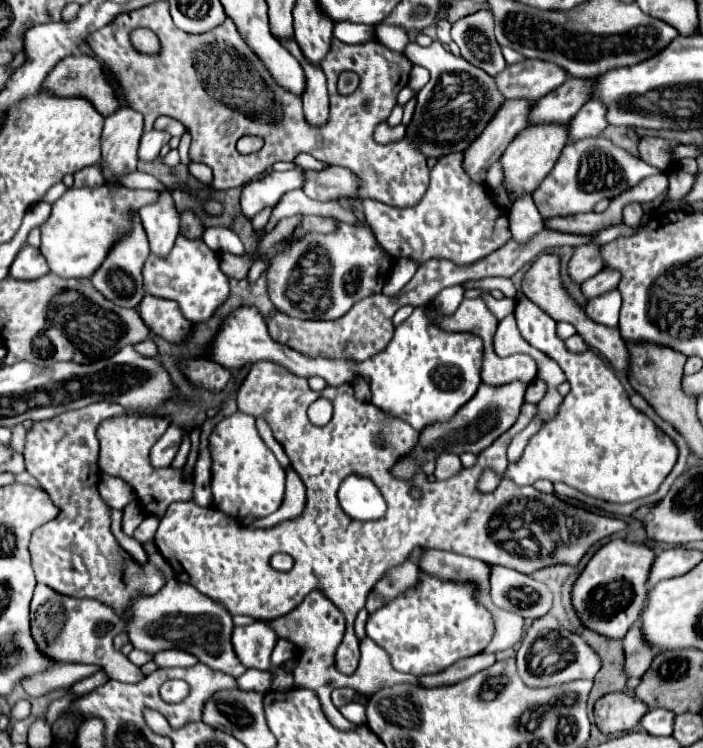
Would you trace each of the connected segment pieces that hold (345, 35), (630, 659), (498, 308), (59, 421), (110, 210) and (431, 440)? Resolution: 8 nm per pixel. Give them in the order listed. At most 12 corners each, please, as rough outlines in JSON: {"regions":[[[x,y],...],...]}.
{"regions":[[[335,25],[343,43],[367,43],[375,39],[369,25]],[[637,625],[627,631],[623,663],[627,679],[641,677],[657,651],[643,645]],[[489,291],[481,293],[481,299],[493,311],[497,319],[515,309],[515,299],[495,299]],[[99,401],[37,421],[27,471],[61,509],[29,551],[37,583],[125,613],[165,579],[111,533],[97,493]],[[69,189],[41,225],[49,273],[89,277],[157,191]],[[517,381],[479,393],[449,421],[421,429],[393,465],[397,479],[431,475],[441,453],[481,453],[515,423]]]}

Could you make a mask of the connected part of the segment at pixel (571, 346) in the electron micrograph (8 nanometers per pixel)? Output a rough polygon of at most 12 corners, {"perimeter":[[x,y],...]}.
{"perimeter":[[579,335],[565,341],[567,351],[583,353],[587,343]]}

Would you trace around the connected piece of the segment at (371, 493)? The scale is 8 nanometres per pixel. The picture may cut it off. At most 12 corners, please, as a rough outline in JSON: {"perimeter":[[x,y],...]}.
{"perimeter":[[357,475],[339,487],[339,503],[353,519],[379,519],[385,499]]}

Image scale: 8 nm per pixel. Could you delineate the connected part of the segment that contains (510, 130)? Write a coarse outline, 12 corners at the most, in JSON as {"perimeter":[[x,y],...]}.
{"perimeter":[[513,99],[469,145],[463,169],[485,183],[487,169],[527,127],[529,101]]}

